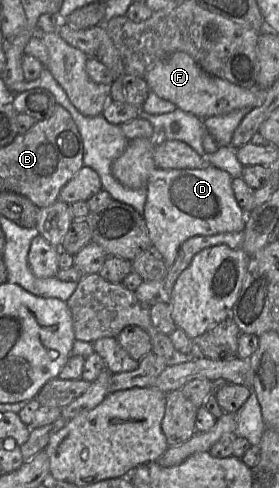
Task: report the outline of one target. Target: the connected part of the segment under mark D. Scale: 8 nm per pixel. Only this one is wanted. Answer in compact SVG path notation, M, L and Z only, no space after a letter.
M208 164L202 169L156 169L147 183L144 218L153 246L170 268L181 245L191 237L243 232L247 213L238 204L232 188L233 177Z

